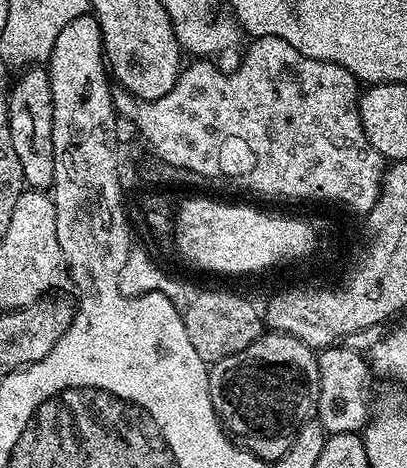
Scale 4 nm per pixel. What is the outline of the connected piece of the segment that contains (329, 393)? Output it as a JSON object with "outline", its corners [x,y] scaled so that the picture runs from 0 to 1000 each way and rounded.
{"outline":[[[816,737],[791,744],[779,759],[779,797],[784,799],[784,838],[771,893],[799,915],[806,929],[828,925],[882,925],[902,910],[914,885],[912,810],[916,795],[909,774],[892,767],[880,748],[850,737]]]}

